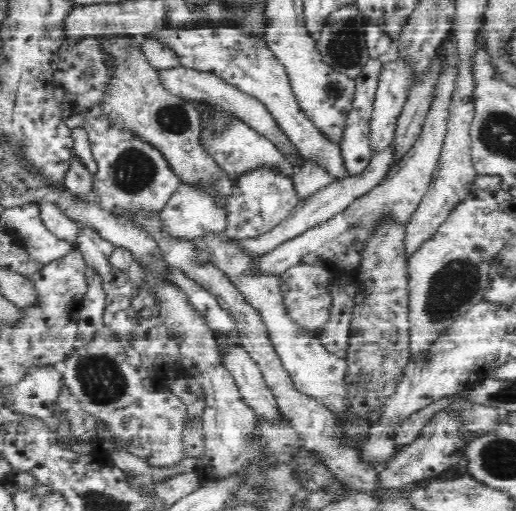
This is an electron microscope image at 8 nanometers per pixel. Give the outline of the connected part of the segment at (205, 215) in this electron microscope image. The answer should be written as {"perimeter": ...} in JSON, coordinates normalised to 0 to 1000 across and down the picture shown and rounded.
{"perimeter":[[[351,360],[308,419],[312,434],[306,454],[312,464],[320,464],[320,472],[374,476],[393,464],[432,458],[438,448],[438,423],[440,415],[413,401],[413,393],[397,386],[397,378],[386,378],[382,370],[366,370],[366,364]]]}

